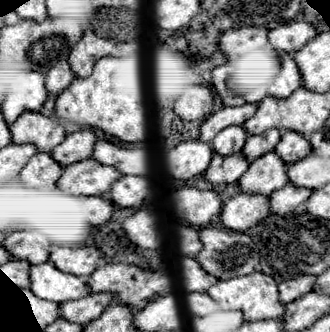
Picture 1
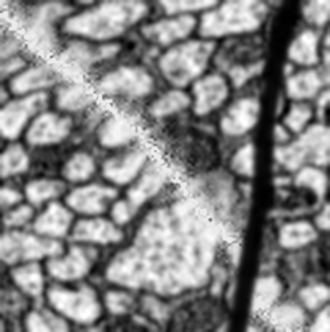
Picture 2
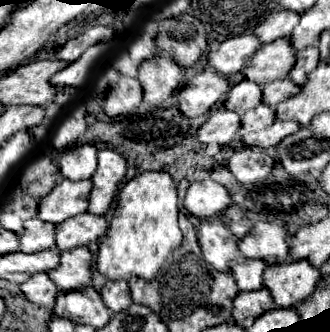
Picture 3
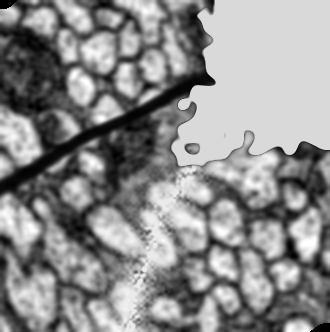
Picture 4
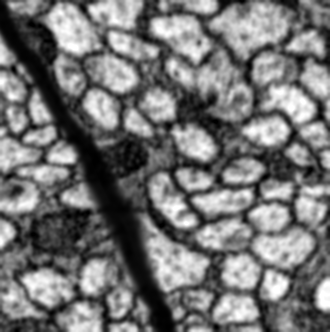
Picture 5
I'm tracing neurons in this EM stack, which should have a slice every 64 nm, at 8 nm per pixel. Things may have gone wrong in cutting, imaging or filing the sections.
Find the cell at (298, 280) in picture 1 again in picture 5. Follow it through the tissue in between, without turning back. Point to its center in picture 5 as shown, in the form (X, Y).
(32, 5)

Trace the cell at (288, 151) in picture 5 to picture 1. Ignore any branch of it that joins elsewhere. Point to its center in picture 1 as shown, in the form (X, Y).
(30, 243)

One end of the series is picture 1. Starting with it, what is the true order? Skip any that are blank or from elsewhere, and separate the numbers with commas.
1, 2, 3, 4, 5

